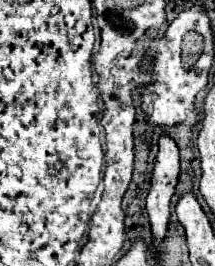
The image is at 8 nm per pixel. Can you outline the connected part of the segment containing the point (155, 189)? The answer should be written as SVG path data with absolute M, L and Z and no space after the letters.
M161 134L159 152L151 176L151 190L147 194L147 214L155 242L161 242L165 238L177 178L179 178L179 148L169 134Z

